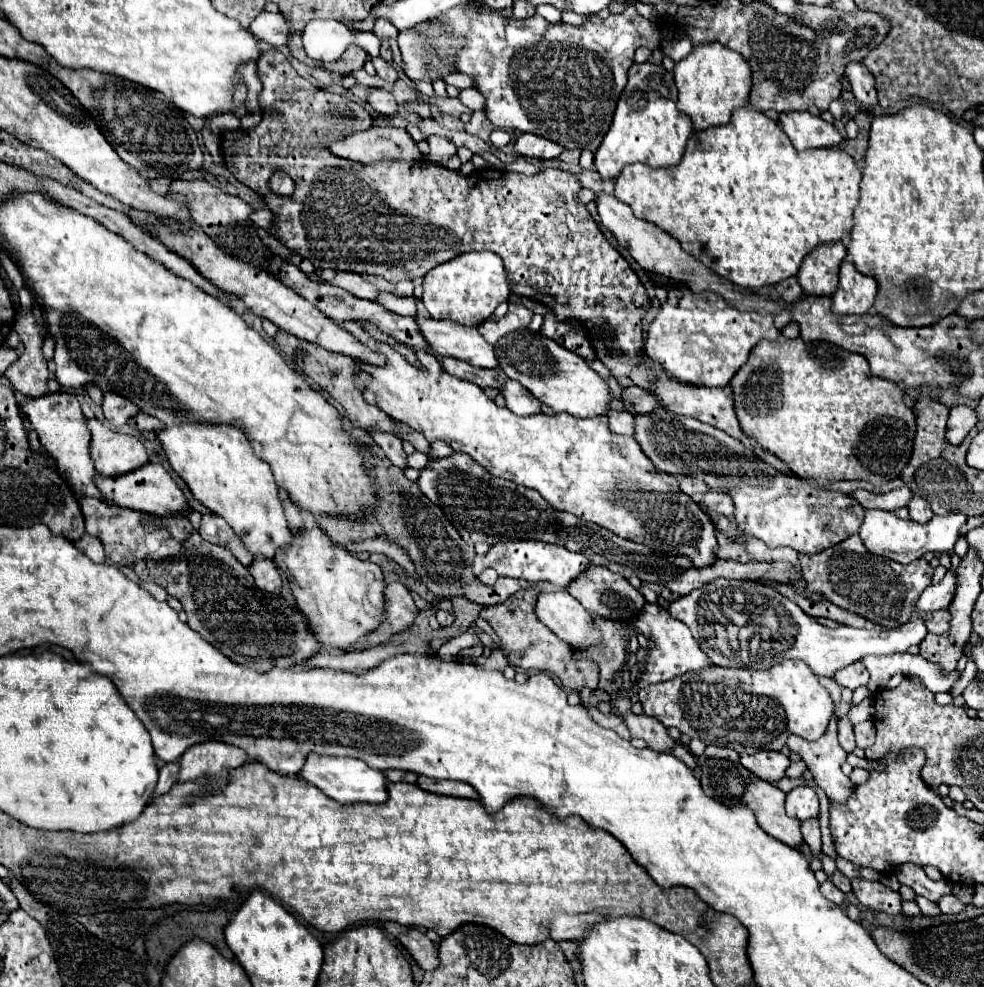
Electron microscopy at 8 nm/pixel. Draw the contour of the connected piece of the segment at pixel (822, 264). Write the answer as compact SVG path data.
M822 243L808 253L798 271L798 281L808 295L832 295L838 285L838 267L846 257L846 247L836 243Z

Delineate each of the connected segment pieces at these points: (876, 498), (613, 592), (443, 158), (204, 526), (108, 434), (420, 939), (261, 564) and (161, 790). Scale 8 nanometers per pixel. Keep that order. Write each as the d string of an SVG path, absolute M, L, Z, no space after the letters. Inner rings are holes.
M900 487L900 489L892 489L888 493L870 493L870 491L852 491L850 497L854 497L864 509L884 509L884 511L892 511L896 507L904 507L910 497L912 491L908 487Z
M592 565L592 569L588 569L578 579L574 579L572 585L568 585L568 591L592 615L606 617L606 619L632 619L632 617L638 617L640 611L646 605L646 599L642 597L642 593L638 589L634 589L632 585L628 585L628 581L624 577L612 573L604 567L598 567L598 565Z
M433 135L428 138L428 144L430 151L428 155L422 155L424 161L446 166L450 157L457 153L456 146L444 137Z
M202 515L200 535L202 535L204 541L222 545L226 549L232 549L232 553L238 557L238 561L246 567L254 561L254 553L248 553L246 545L240 539L236 539L232 527L226 525L226 521L218 515Z
M90 419L88 427L92 433L90 453L100 475L118 477L148 463L148 453L138 437L116 433L98 419Z
M412 927L412 929L406 929L406 933L402 933L398 937L398 941L406 947L406 951L412 955L412 959L418 963L420 969L424 969L424 971L436 969L438 953L434 949L434 943L424 933L420 933L418 929Z
M258 557L250 567L248 571L252 573L256 585L264 591L270 591L270 593L276 593L280 595L282 591L282 577L278 573L278 569L274 567L274 563L270 559L264 559L264 557Z
M166 763L162 769L160 769L160 779L158 779L158 785L152 793L152 799L164 795L170 791L170 787L174 785L176 781L176 773L178 773L178 763Z

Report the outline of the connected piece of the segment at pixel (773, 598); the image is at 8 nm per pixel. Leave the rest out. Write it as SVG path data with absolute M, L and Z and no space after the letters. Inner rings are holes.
M946 573L946 577L938 585L930 585L924 589L916 603L916 613L912 613L912 621L896 627L896 629L854 629L840 625L836 629L828 629L816 623L810 615L806 615L798 605L790 599L782 597L774 587L756 581L728 581L716 579L706 583L692 593L678 597L670 603L668 611L672 617L686 623L700 643L704 653L718 667L744 667L744 669L770 669L772 665L782 663L784 659L800 659L810 665L816 675L832 677L834 671L866 657L866 655L892 655L906 651L910 645L920 645L928 633L924 619L920 613L934 613L938 609L946 609L956 591L956 575ZM734 623L738 627L746 625L762 625L770 631L770 639L754 639L754 655L750 653L752 639L728 639L726 625Z

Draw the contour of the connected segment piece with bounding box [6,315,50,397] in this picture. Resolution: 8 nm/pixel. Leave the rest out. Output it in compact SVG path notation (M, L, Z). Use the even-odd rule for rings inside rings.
M18 315L16 317L16 333L20 335L22 343L26 345L24 355L18 357L8 369L6 377L14 385L16 391L24 393L26 397L40 397L46 395L46 381L50 377L46 361L42 357L42 335L36 327L32 315Z

